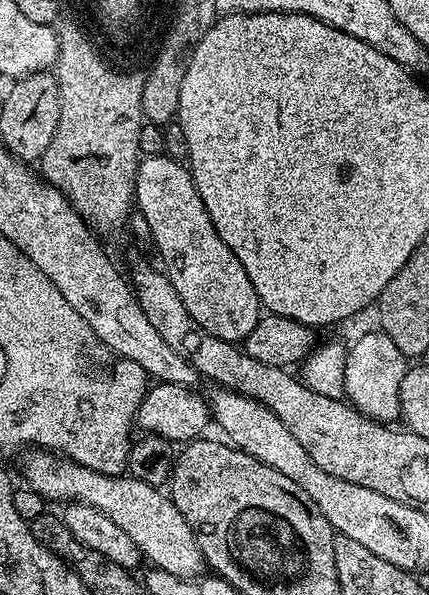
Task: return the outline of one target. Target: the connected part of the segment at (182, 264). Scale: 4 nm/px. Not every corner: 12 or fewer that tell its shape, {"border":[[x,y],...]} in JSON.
{"border":[[143,156],[145,214],[173,290],[209,334],[246,341],[261,305],[190,171]]}

